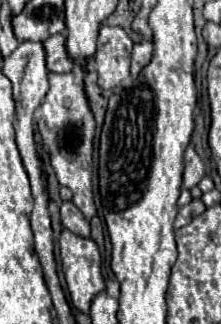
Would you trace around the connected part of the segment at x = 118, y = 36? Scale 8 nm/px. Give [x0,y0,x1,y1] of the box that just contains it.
[91,25,132,89]

